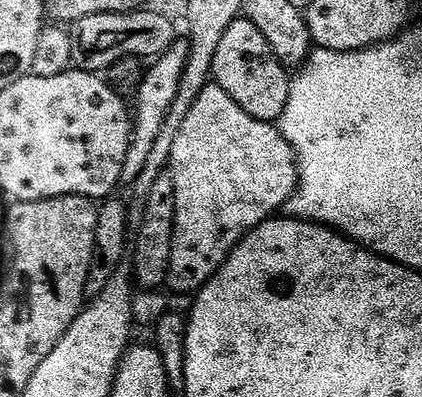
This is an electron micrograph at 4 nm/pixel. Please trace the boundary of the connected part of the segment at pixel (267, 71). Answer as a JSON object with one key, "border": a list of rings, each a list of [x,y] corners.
{"border":[[[238,17],[225,30],[216,56],[213,57],[211,74],[218,87],[225,89],[225,93],[229,93],[229,97],[233,97],[233,101],[237,101],[237,105],[241,105],[241,109],[249,113],[249,117],[257,117],[266,123],[275,123],[283,115],[285,105],[289,101],[292,76],[288,68],[279,62],[269,41],[261,37],[261,29],[257,29],[257,25],[253,25],[246,17]]]}

